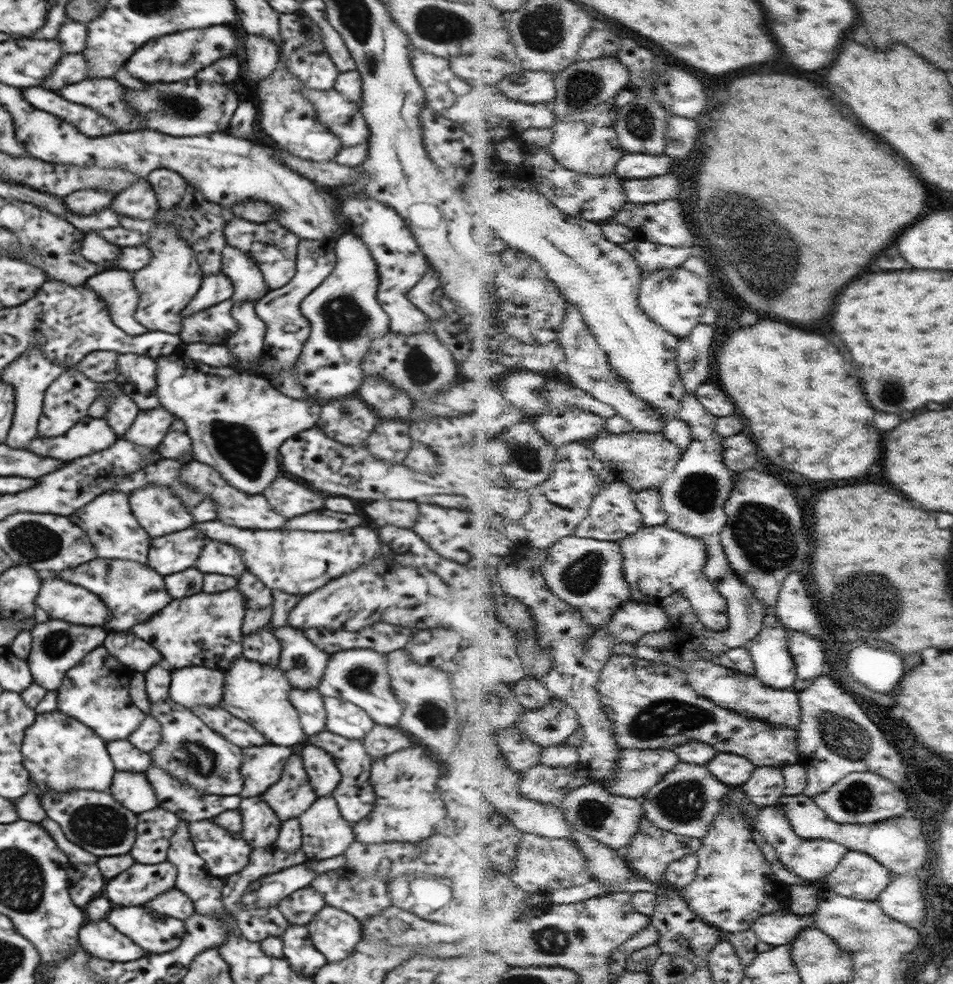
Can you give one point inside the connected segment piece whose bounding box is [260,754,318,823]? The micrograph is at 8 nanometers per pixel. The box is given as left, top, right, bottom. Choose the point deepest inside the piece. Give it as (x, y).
(291, 796)

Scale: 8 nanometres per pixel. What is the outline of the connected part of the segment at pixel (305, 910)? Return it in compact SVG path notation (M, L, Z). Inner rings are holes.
M308 886L283 898L276 908L282 911L291 925L307 926L314 919L315 914L326 905L322 894Z

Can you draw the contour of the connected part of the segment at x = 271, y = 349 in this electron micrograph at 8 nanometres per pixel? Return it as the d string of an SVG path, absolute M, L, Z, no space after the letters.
M337 237L320 240L300 240L297 246L296 274L288 284L281 289L268 292L262 299L256 301L255 311L266 325L264 348L261 356L261 376L272 380L272 375L278 369L288 369L296 363L302 352L302 346L310 336L310 323L301 313L300 302L306 299L315 288L318 288L336 266L335 244Z

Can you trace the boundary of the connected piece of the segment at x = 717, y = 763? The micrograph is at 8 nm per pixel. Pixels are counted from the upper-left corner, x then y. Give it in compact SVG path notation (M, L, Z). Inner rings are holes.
M719 752L709 767L725 784L740 787L750 781L759 766L750 757L734 752Z

